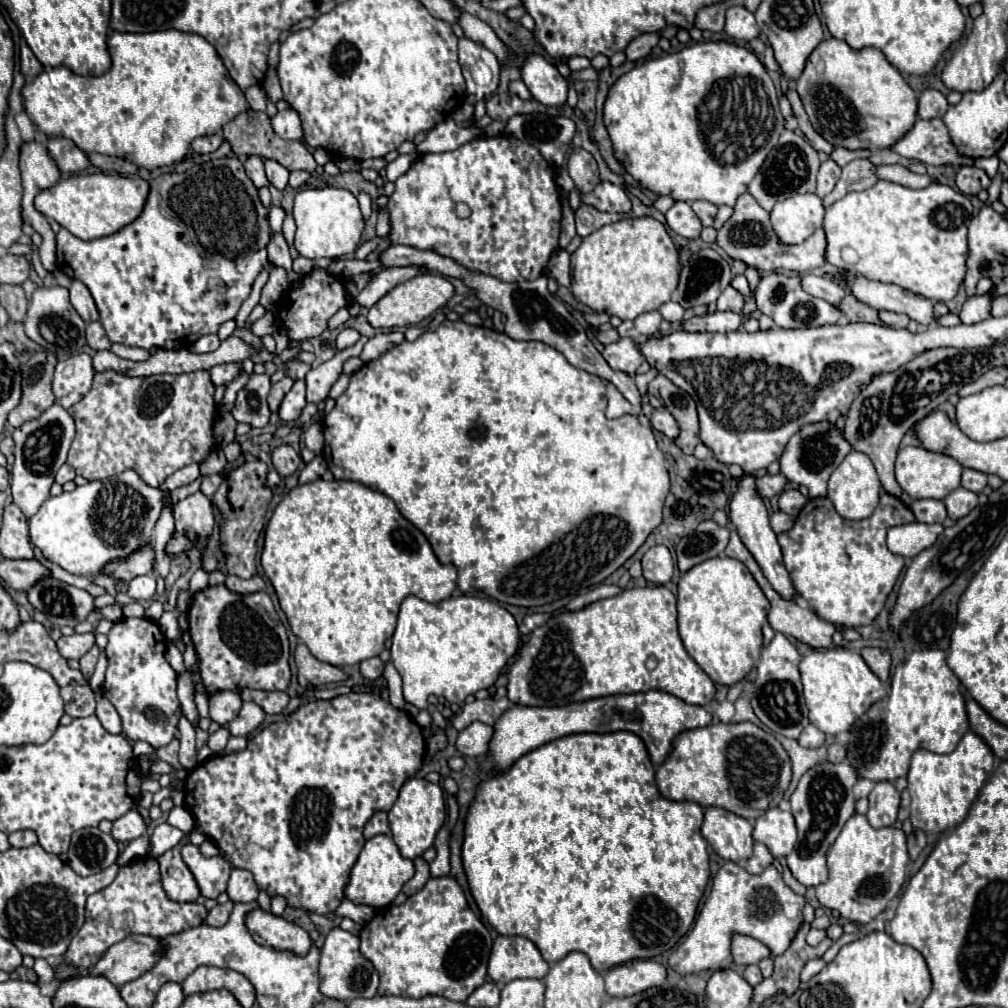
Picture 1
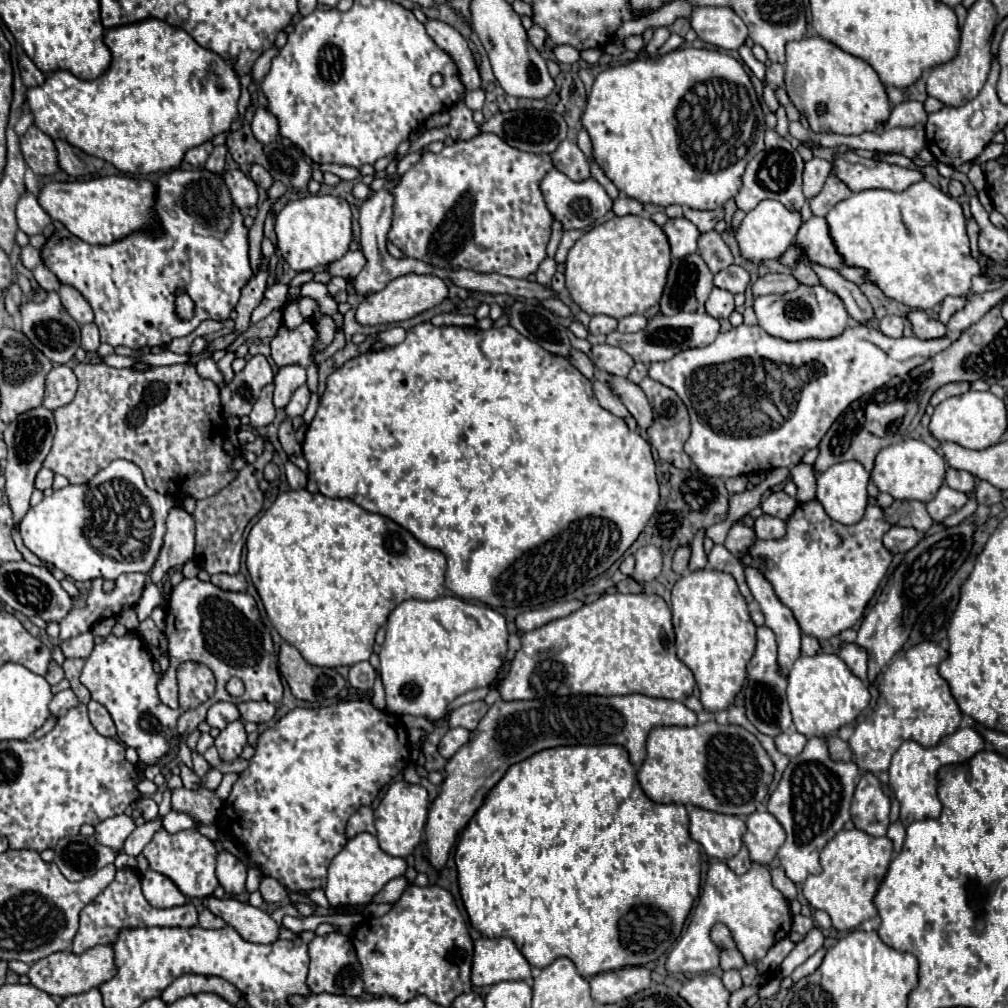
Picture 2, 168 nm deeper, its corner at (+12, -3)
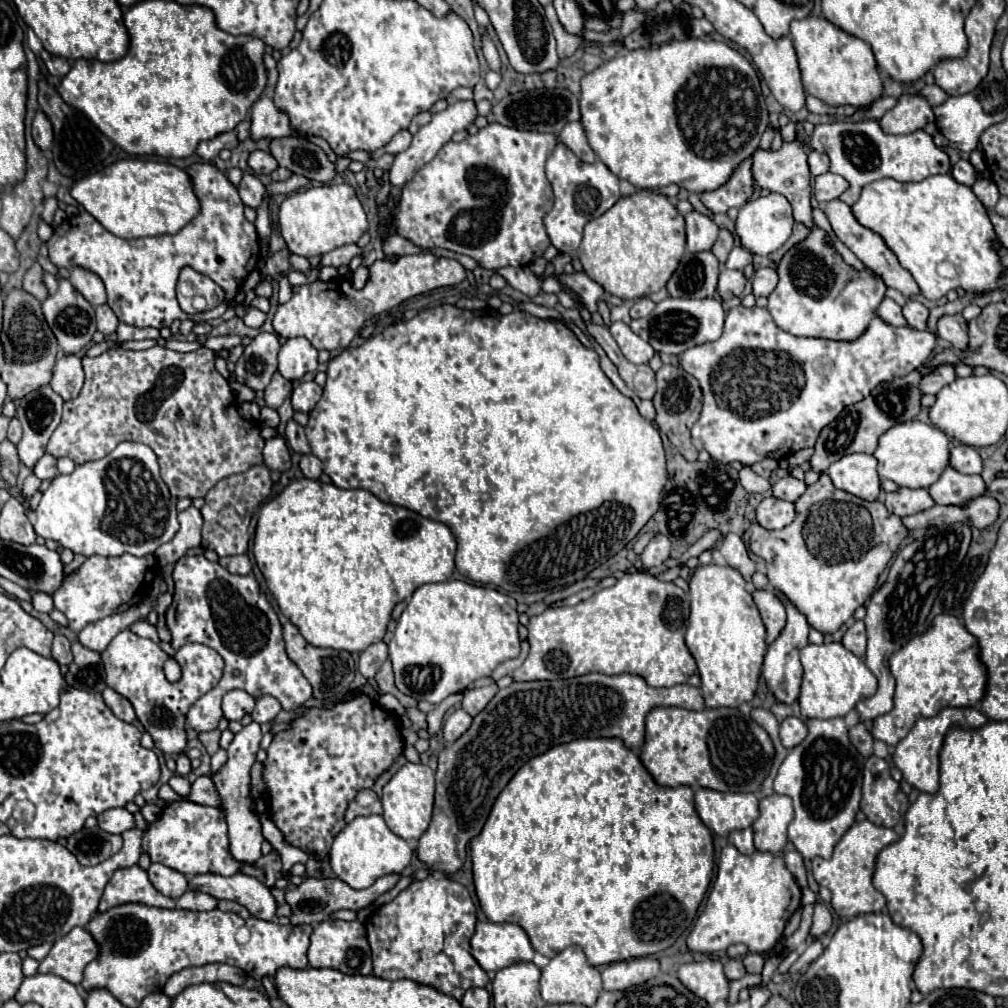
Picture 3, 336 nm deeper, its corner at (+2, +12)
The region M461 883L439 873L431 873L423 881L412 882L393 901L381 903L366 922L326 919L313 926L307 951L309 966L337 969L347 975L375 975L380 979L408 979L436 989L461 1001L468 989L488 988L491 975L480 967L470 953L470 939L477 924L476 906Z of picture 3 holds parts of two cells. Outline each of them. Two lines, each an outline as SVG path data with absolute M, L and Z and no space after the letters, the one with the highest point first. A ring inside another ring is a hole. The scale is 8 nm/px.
M431 873L423 881L412 882L393 901L381 903L367 919L365 929L371 947L373 975L386 980L408 979L414 983L436 989L461 1001L468 989L488 988L491 975L480 967L470 953L470 939L477 924L476 906L461 883L439 873Z
M326 919L315 924L310 935L307 957L311 967L337 969L347 975L373 975L371 947L365 924L360 920Z

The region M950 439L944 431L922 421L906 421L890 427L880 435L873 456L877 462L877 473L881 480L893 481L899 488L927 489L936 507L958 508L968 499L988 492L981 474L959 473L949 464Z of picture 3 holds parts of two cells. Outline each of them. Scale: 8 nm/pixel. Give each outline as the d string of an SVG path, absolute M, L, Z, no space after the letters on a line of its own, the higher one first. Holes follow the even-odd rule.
M906 421L890 427L880 435L873 456L881 480L893 481L899 488L927 489L949 465L950 439L944 431L922 421Z
M950 464L944 468L936 482L928 487L928 493L932 496L936 507L953 508L954 505L954 508L958 508L968 499L979 497L986 492L988 492L987 484L981 474L959 473Z

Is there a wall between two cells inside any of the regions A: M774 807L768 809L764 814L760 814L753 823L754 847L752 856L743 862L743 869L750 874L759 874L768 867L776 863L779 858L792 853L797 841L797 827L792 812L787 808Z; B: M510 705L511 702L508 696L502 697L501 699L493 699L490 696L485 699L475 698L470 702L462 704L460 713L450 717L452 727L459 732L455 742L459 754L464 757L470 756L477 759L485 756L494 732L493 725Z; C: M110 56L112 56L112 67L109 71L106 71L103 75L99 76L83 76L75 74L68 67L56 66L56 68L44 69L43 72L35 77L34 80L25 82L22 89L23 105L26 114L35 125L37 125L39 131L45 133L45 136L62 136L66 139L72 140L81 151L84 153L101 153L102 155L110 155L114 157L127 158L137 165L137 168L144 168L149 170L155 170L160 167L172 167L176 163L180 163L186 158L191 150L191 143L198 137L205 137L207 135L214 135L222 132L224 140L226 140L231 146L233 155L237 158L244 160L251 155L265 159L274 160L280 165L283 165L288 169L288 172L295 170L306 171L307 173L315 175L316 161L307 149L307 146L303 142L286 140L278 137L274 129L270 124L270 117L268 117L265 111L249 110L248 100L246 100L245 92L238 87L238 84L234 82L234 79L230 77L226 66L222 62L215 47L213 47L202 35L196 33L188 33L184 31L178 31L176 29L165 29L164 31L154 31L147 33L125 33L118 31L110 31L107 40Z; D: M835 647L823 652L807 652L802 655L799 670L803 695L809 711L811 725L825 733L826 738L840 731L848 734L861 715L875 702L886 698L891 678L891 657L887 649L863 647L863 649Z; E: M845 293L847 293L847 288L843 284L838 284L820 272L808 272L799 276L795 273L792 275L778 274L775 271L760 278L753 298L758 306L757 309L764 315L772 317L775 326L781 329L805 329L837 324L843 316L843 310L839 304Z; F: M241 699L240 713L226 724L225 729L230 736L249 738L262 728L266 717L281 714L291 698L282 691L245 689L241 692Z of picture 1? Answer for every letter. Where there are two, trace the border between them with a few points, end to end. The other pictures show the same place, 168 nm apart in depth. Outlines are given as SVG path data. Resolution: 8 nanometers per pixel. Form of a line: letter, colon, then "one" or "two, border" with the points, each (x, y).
A: two, border (755, 842), (761, 842), (776, 861)
B: two, border (492, 726), (475, 720), (459, 732)
C: two, border (248, 110), (239, 112), (221, 131)
D: two, border (858, 650), (858, 654), (871, 672), (886, 685)
E: two, border (800, 276), (799, 281), (803, 289), (838, 306)
F: two, border (243, 702), (250, 700), (255, 702), (266, 716)

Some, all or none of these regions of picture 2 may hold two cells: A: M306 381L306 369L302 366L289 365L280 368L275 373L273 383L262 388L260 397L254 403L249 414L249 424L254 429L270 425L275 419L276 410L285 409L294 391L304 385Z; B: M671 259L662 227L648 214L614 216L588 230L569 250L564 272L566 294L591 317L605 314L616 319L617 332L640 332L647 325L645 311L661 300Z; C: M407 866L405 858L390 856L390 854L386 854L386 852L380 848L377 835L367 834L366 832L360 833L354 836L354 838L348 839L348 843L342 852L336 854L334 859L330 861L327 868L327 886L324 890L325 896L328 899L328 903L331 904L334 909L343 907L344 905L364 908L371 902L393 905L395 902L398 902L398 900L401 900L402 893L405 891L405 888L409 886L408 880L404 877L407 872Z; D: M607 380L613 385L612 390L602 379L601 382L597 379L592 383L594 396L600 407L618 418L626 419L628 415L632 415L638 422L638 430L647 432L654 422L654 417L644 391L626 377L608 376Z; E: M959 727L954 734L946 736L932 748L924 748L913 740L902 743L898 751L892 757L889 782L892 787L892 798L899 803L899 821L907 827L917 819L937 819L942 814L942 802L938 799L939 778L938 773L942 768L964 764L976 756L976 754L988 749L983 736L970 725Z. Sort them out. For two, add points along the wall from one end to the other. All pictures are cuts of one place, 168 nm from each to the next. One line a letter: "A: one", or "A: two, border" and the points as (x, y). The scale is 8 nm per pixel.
A: two, border (273, 383), (272, 405), (275, 410)
B: two, border (643, 314), (632, 313), (621, 317), (618, 321)
C: two, border (403, 875), (393, 877), (372, 899), (373, 901)
D: two, border (612, 390), (621, 402), (629, 414)
E: one

